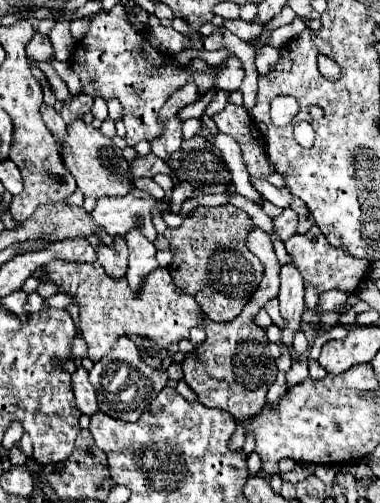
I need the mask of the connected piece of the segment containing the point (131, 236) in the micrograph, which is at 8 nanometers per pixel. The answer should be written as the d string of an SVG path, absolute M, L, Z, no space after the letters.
M133 229L125 235L125 243L129 249L129 269L127 269L127 283L131 287L131 291L135 295L141 295L145 277L159 267L157 259L155 259L155 245L151 241L147 241L139 229Z

